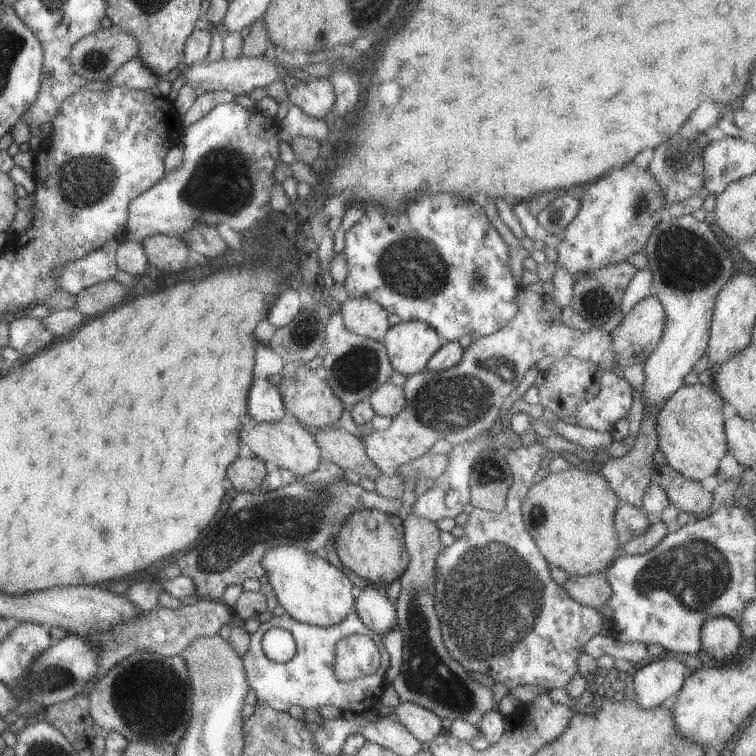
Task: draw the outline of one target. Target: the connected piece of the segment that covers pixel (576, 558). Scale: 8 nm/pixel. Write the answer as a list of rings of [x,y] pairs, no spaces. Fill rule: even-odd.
[[[573,466],[568,470],[548,474],[544,479],[539,478],[528,490],[521,505],[521,512],[526,529],[549,566],[563,569],[576,576],[606,571],[618,558],[621,546],[644,534],[653,521],[653,518],[646,515],[640,507],[620,503],[610,484],[597,474],[595,469],[584,472]]]

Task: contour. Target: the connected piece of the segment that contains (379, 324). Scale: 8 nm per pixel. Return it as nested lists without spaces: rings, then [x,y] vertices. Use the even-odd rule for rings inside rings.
[[[348,297],[341,306],[340,314],[344,327],[349,332],[383,343],[390,324],[388,323],[388,312],[380,304],[368,298]]]

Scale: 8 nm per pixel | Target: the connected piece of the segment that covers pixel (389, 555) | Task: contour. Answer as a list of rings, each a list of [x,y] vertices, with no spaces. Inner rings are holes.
[[[356,510],[340,526],[335,537],[336,552],[342,566],[354,574],[370,580],[373,586],[386,587],[402,576],[409,564],[404,545],[403,520],[398,515],[388,515],[378,510]]]

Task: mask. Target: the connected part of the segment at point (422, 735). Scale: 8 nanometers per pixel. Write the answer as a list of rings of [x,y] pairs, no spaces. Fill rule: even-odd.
[[[402,702],[390,712],[420,743],[431,741],[441,735],[441,719],[430,710],[410,702]]]

